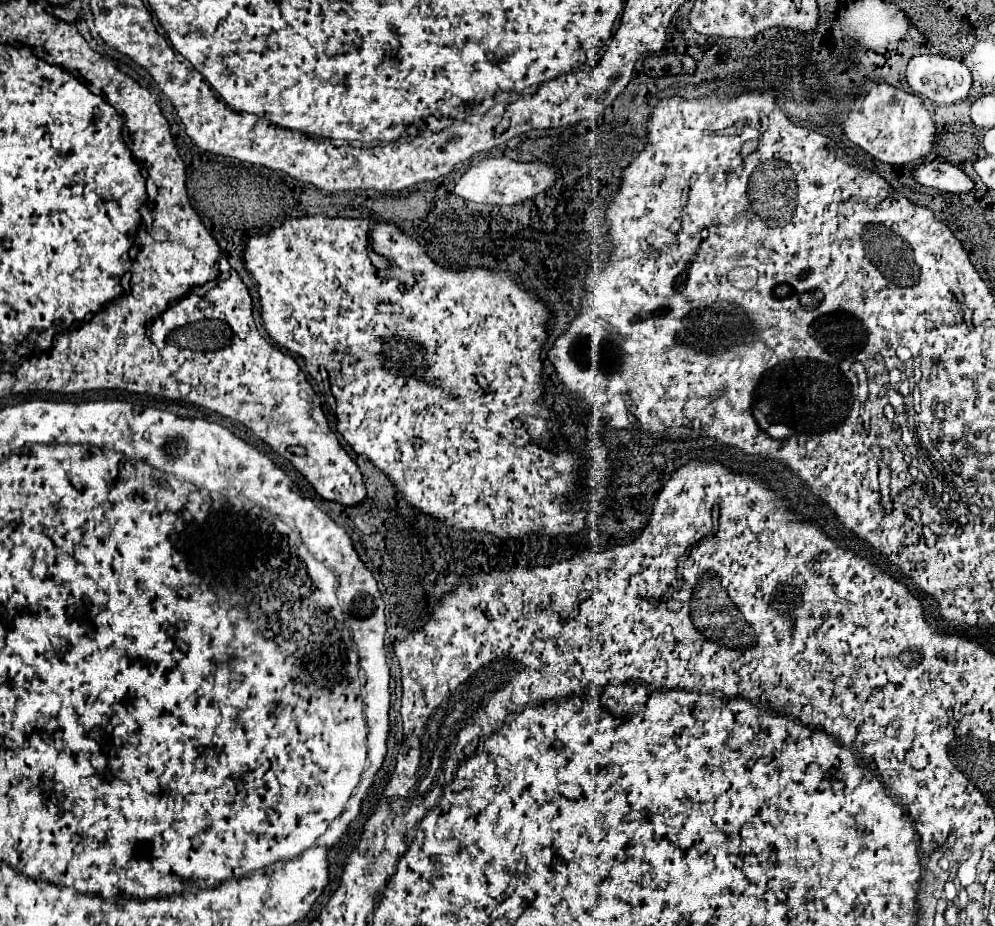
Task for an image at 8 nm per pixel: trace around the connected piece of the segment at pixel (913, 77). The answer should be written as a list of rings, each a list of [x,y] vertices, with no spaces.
[[[938,54],[914,56],[906,68],[906,80],[916,94],[922,94],[934,106],[948,106],[948,104],[954,104],[954,102],[966,98],[968,90],[972,86],[970,70],[964,64],[960,64],[958,60],[952,60],[952,58],[938,56]]]

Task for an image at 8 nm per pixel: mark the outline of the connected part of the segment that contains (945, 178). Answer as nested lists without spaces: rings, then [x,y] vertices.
[[[932,160],[916,166],[912,170],[912,178],[928,188],[938,188],[944,192],[970,192],[974,188],[974,182],[954,164],[942,162],[942,160]]]

